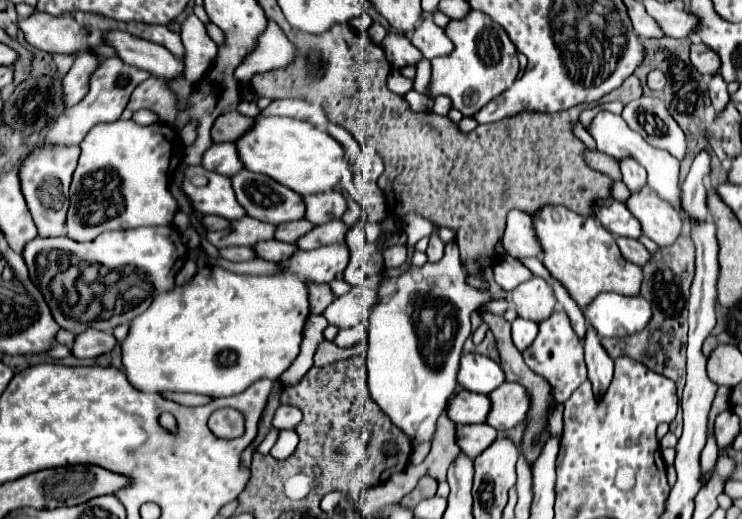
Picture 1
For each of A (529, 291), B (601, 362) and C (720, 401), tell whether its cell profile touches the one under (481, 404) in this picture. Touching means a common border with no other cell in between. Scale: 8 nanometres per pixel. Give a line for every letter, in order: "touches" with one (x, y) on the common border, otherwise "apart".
A: apart
B: apart
C: apart

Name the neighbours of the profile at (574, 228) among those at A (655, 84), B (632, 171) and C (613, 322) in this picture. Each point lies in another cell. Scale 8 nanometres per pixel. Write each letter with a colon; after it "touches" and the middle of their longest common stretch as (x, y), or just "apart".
A: apart
B: apart
C: touches (610, 291)

